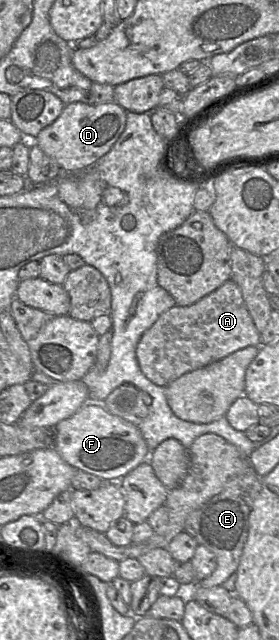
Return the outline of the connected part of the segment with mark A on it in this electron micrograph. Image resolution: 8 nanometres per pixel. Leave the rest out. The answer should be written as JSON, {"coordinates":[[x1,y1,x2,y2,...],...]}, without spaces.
{"coordinates":[[231,279,190,306,177,306,162,313,141,336,136,357,142,373,154,384,166,387,182,375,217,362,247,346,260,346,261,333,245,305,239,286]]}

